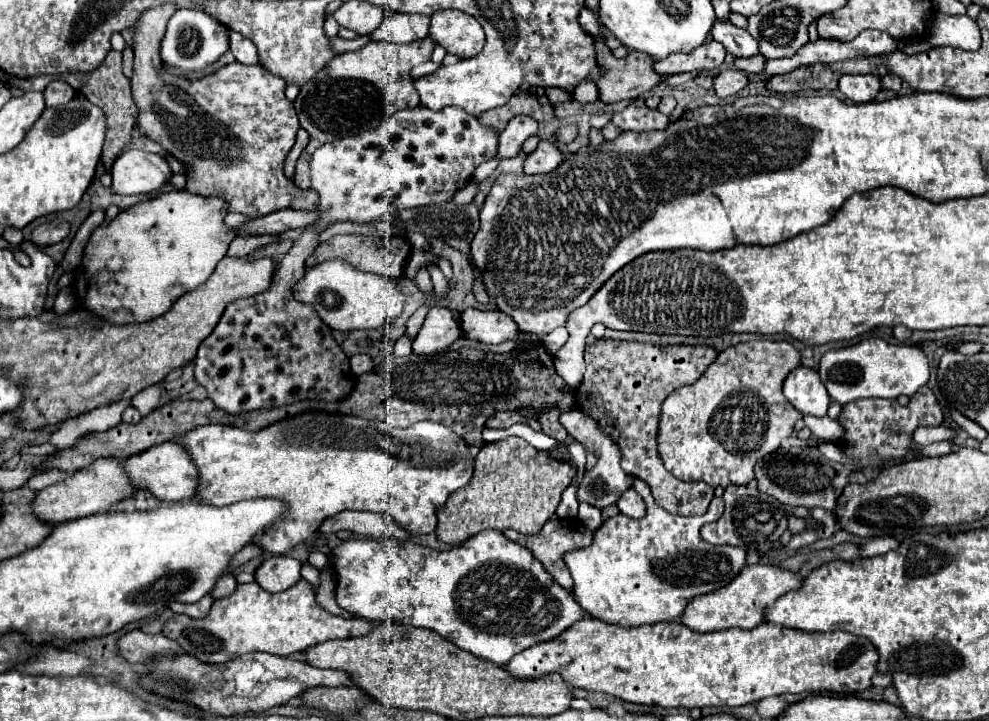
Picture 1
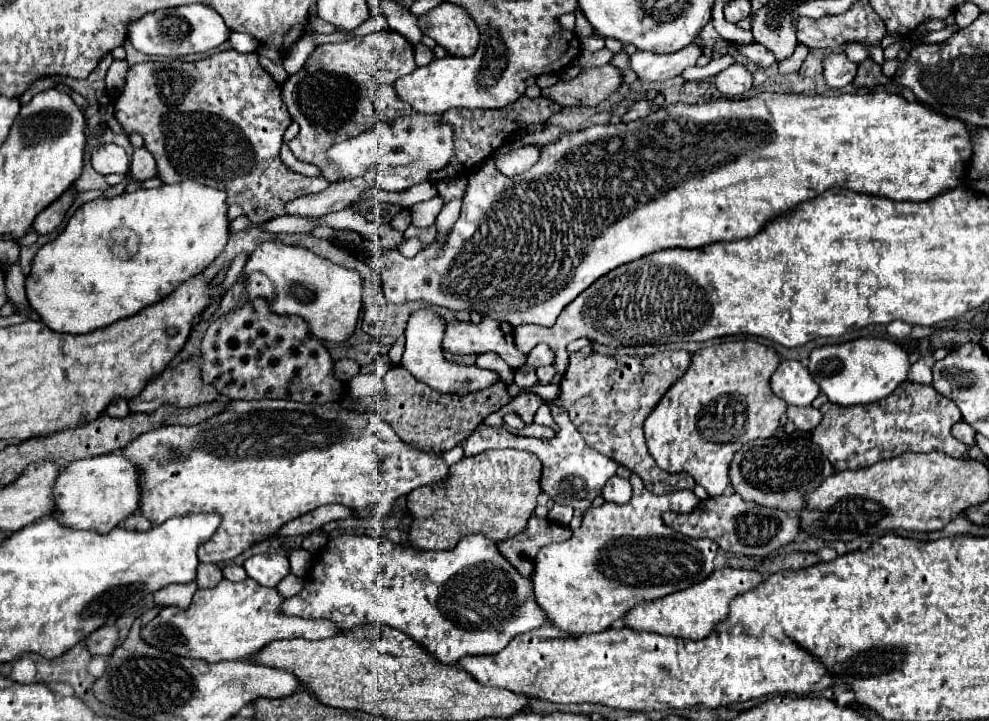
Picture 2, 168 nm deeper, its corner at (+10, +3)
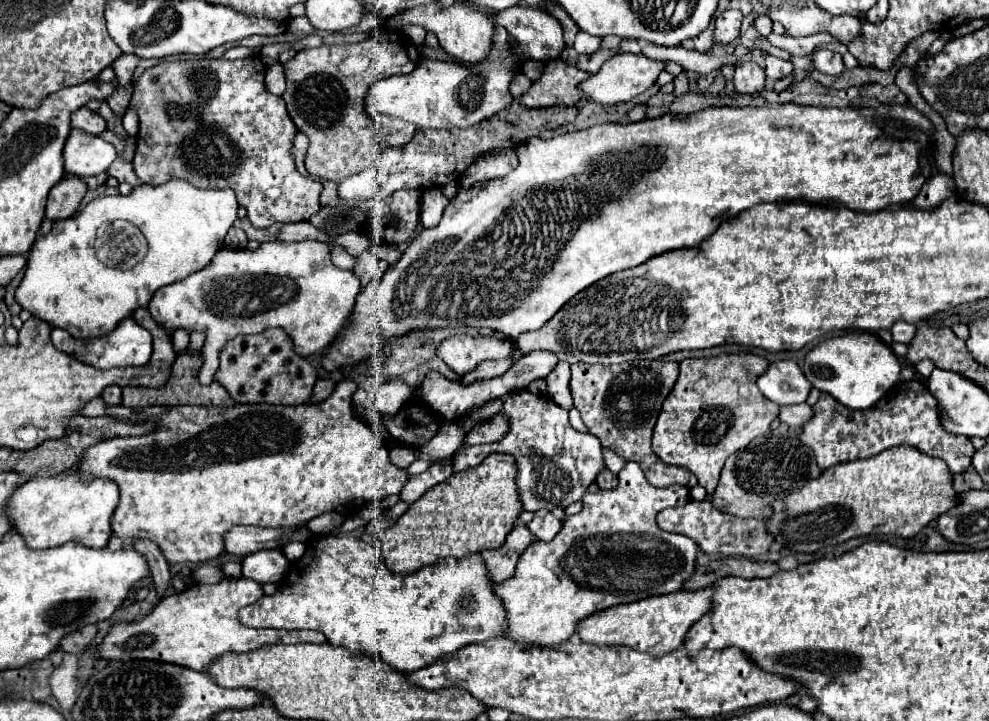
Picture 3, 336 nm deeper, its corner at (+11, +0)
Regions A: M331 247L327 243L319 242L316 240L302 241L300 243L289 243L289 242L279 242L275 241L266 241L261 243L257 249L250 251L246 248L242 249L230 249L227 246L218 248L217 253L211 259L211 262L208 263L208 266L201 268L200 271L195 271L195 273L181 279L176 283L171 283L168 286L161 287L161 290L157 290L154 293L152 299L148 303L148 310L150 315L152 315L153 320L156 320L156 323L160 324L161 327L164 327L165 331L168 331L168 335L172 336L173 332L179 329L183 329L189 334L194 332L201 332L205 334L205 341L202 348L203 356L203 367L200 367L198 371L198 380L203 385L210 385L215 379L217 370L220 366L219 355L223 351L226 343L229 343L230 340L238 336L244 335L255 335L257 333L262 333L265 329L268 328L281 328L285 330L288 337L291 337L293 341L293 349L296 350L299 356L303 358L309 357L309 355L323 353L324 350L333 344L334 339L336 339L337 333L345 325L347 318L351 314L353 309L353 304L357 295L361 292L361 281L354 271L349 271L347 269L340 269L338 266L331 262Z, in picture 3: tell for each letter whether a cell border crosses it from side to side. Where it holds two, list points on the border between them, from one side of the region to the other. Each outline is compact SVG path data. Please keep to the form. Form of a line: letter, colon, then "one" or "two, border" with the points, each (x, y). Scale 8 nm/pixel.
A: one

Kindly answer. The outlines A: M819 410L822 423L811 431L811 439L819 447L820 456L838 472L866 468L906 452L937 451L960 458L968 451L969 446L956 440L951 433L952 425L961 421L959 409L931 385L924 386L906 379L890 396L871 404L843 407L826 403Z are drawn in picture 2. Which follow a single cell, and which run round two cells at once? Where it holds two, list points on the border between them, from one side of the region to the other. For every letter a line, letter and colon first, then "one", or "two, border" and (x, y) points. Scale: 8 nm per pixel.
A: one

